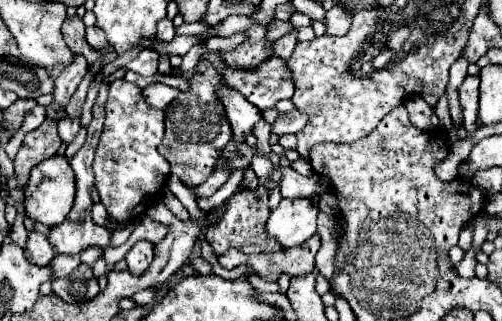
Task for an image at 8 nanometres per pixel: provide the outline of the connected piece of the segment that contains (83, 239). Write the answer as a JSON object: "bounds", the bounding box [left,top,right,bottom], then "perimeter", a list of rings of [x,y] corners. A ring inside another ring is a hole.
{"bounds":[47,82,111,254],"perimeter":[[[101,82],[101,90],[99,90],[97,102],[95,102],[95,106],[93,106],[93,120],[91,120],[91,124],[89,124],[87,140],[85,140],[83,148],[81,148],[81,150],[73,156],[73,160],[71,160],[71,166],[73,166],[73,172],[75,172],[76,176],[76,196],[73,208],[65,219],[65,222],[53,226],[51,232],[47,234],[47,238],[51,240],[51,246],[53,246],[59,254],[79,254],[81,250],[85,250],[85,248],[89,248],[89,246],[101,246],[101,248],[111,246],[111,230],[107,230],[105,226],[97,226],[97,224],[93,222],[93,218],[91,218],[91,206],[93,206],[91,190],[95,188],[95,178],[93,178],[91,164],[93,164],[93,156],[95,156],[97,142],[99,142],[99,136],[101,136],[103,120],[105,120],[107,88],[109,88],[109,82]]]}

